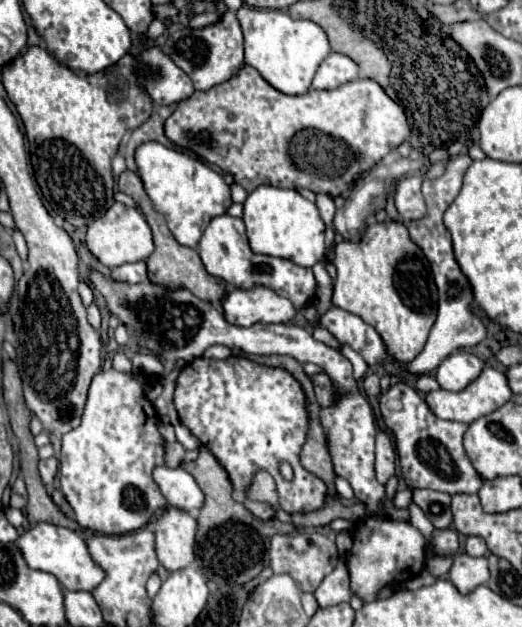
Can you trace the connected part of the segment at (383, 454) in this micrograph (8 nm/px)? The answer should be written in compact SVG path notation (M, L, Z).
M379 429L377 433L377 451L375 451L377 459L375 459L375 473L377 473L377 481L379 483L387 483L387 479L395 473L395 449L391 445L391 437L385 429Z

